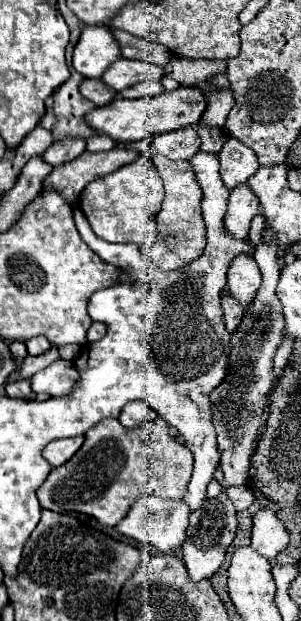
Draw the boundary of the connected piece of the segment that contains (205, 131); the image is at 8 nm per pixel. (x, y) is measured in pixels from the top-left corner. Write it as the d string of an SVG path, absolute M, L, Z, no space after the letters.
M198 124L198 136L202 138L202 146L200 150L210 152L210 154L218 154L222 144L228 140L228 134L222 128L208 128L208 126L200 126Z

